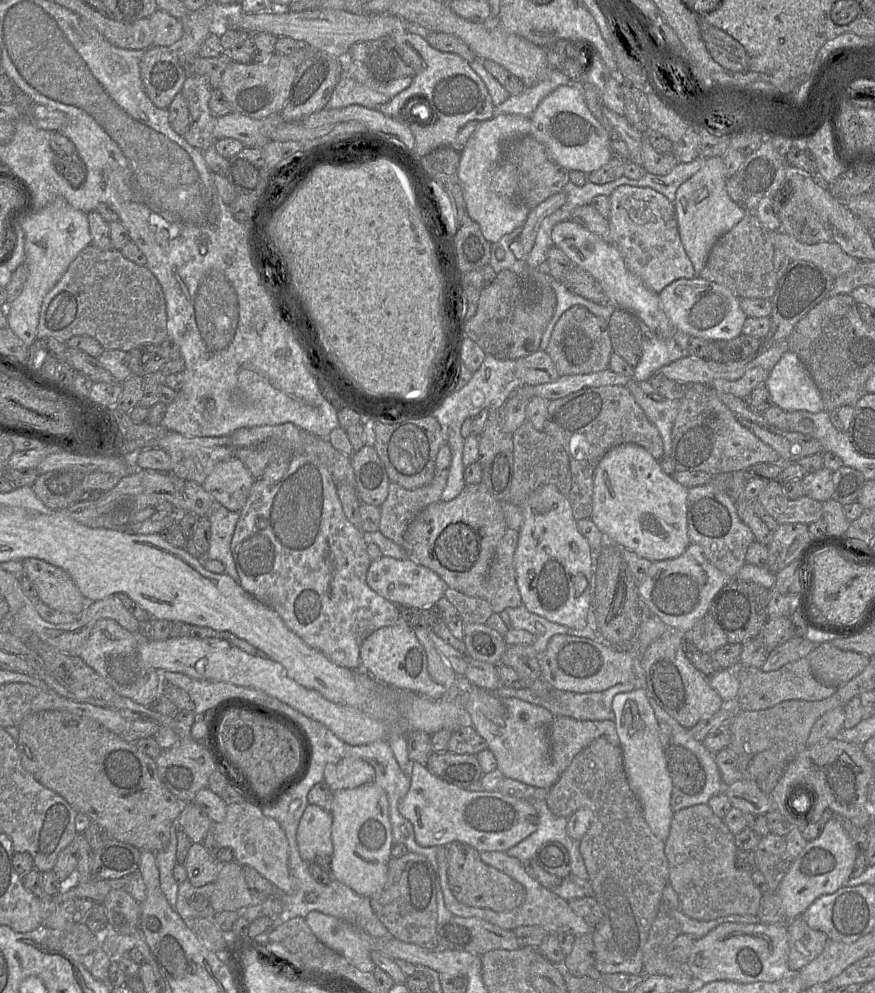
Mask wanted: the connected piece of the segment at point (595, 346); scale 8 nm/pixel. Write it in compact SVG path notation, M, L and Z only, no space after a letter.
M574 305L566 310L556 323L546 352L560 376L607 370L613 353L607 322L592 314L586 307Z

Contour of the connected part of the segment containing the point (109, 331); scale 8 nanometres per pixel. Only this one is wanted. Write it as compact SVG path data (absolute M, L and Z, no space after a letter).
M93 244L84 248L44 297L37 326L37 339L53 337L66 342L77 335L96 339L104 350L129 352L145 344L160 345L168 336L167 315L163 291L153 273L125 258L119 250L101 250Z

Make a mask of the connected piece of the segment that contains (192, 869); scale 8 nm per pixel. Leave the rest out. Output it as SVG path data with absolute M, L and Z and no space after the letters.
M201 843L191 844L183 866L187 871L187 880L194 887L214 883L219 870L218 860Z

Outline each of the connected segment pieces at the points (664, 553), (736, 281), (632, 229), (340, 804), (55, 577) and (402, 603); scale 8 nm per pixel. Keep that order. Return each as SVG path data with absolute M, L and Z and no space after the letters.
M635 443L620 444L608 450L595 469L590 519L607 541L641 558L650 562L676 558L690 544L688 490L673 475L667 475L645 448Z
M747 212L740 222L716 241L698 276L726 286L738 298L771 299L777 287L773 256L770 231L761 225L754 213Z
M621 185L609 196L609 242L620 251L627 269L659 294L677 279L696 277L680 239L675 206L650 187Z
M374 782L353 789L333 792L331 839L331 877L357 894L371 898L379 894L387 880L391 858L392 827L389 801L383 789Z
M22 560L23 574L33 583L37 600L60 612L79 615L88 604L74 581L63 569L43 560Z
M383 556L371 562L367 576L367 584L377 594L398 607L410 607L421 609L427 606L436 605L444 597L447 584L434 571L418 564L411 558L396 559Z

